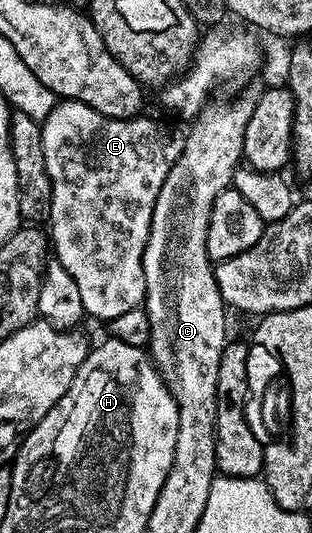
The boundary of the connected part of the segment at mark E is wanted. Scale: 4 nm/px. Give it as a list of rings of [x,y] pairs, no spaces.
[[[75,99],[56,102],[47,118],[42,120],[45,169],[53,189],[49,243],[54,258],[77,281],[81,292],[81,305],[88,316],[109,321],[129,313],[129,309],[143,307],[145,293],[145,269],[143,254],[149,241],[153,205],[165,185],[165,177],[171,165],[183,152],[184,132],[162,123],[159,119],[110,119],[97,109]]]

